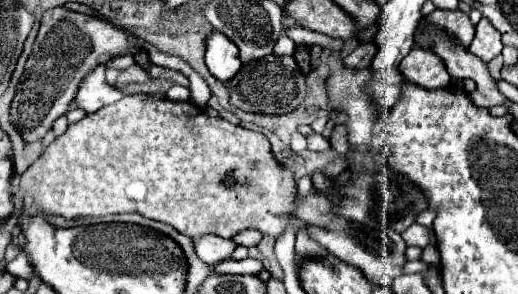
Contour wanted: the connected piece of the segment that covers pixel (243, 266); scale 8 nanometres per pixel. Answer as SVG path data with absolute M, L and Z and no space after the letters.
M246 257L242 261L224 261L220 265L216 265L216 273L240 273L240 275L258 275L260 271L264 269L264 265L258 261L258 259L252 259L252 257Z

